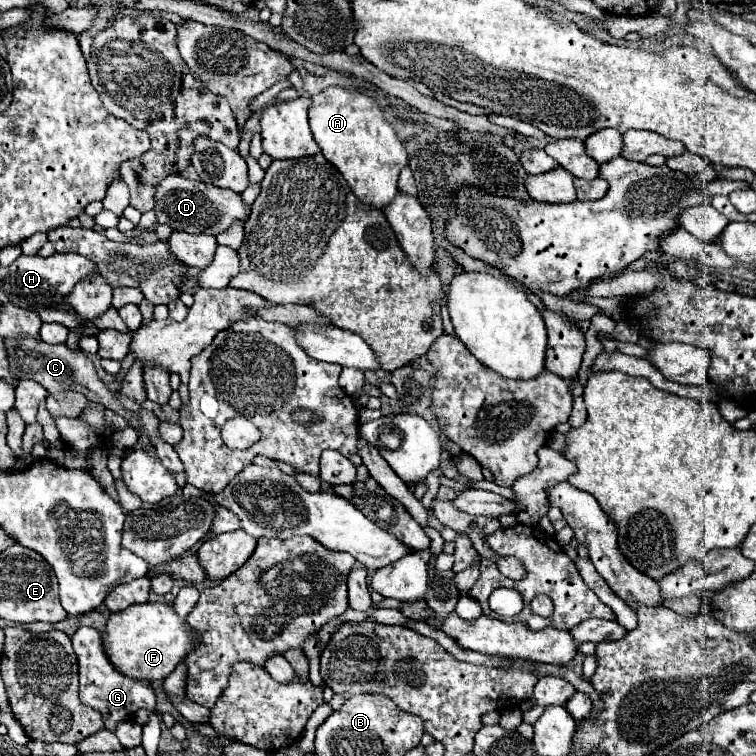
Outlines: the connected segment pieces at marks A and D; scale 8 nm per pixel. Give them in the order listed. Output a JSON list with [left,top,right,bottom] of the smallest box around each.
[[308,86,408,208],[154,174,250,236]]

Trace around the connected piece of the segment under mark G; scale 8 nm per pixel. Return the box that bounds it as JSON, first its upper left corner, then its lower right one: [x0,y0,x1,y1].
[72,626,156,730]

